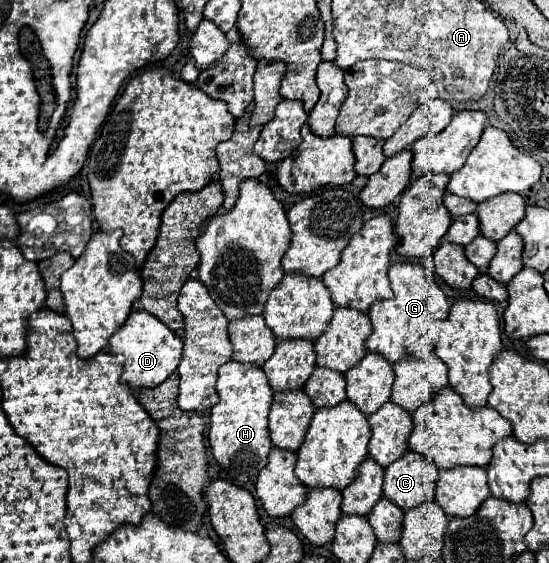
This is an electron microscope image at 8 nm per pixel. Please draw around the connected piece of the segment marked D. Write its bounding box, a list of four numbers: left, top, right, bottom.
[109,311,183,391]

